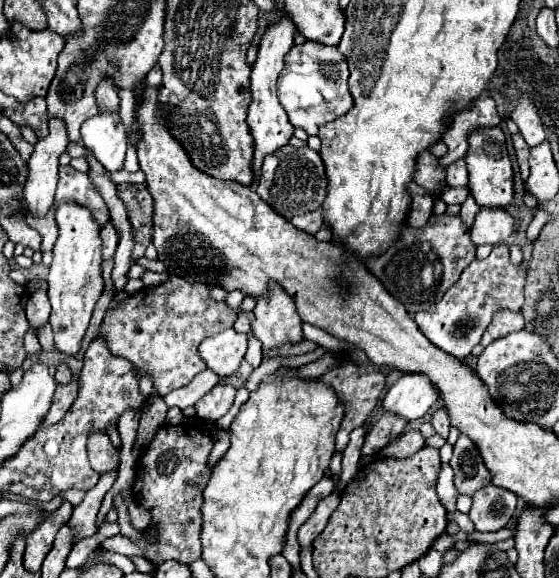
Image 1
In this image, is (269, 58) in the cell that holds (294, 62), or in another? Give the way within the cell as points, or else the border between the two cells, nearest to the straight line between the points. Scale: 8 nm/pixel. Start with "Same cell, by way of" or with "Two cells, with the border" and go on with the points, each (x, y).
Two cells, with the border (294, 44), (284, 60), (282, 74), (280, 74), (277, 81), (277, 95), (284, 112), (287, 112), (288, 120), (296, 128)

